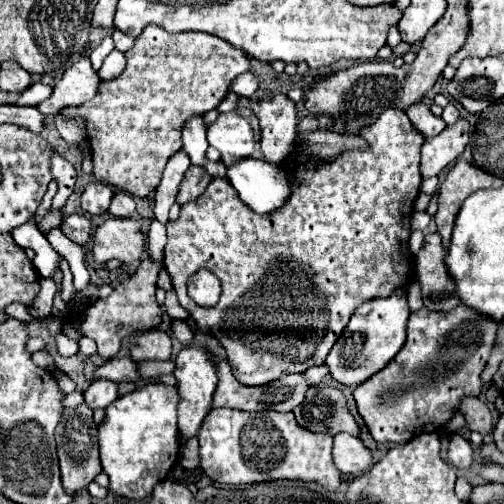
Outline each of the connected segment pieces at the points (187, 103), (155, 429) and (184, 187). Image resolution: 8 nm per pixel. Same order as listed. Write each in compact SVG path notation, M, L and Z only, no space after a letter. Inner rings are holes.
M155 24L145 26L131 50L125 52L127 68L113 80L103 80L95 98L81 106L63 108L67 118L81 118L85 124L85 138L91 146L93 176L99 182L121 188L135 196L147 196L157 188L167 160L181 148L181 128L189 116L201 116L219 106L227 96L229 84L235 76L249 70L249 58L243 50L207 32L169 34Z
M149 384L125 396L119 396L105 408L105 418L99 424L99 454L103 472L109 476L109 490L141 500L153 492L153 486L167 478L179 456L177 430L177 388L165 384Z
M191 166L179 186L179 194L177 194L177 204L183 206L191 200L195 200L211 182L211 176L207 174L207 170L203 166Z

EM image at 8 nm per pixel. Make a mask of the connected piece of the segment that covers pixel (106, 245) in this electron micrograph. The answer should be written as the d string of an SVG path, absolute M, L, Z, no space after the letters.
M107 218L103 222L103 226L99 226L95 232L93 232L93 260L97 264L105 264L109 260L119 260L123 264L131 264L135 260L141 258L145 250L145 238L141 236L139 232L139 224L131 222L131 220L125 220L125 218Z

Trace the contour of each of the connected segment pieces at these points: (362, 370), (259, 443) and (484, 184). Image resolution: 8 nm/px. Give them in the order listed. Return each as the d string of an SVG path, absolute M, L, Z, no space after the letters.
M405 290L395 292L389 298L377 298L377 300L369 300L367 304L361 304L351 316L347 328L343 330L343 336L335 342L335 348L329 352L325 360L329 374L339 384L351 388L369 380L369 376L385 368L385 364L389 364L389 360L393 360L393 356L405 344L407 318L409 318L409 306L407 306Z
M213 408L199 430L201 470L215 482L245 486L271 480L315 482L333 494L341 486L341 472L333 464L333 434L319 434L301 428L291 412L245 412Z
M457 160L457 164L449 170L445 182L439 186L439 210L433 216L437 224L437 232L443 238L443 248L449 248L451 242L451 230L453 220L463 204L463 200L481 188L493 188L503 182L501 178L483 172L475 164L469 164L465 160Z

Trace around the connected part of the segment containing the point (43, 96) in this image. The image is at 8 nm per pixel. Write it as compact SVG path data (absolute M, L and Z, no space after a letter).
M35 82L29 90L25 90L25 92L19 94L19 98L17 98L15 104L17 104L17 106L35 106L35 104L39 104L41 100L47 100L51 92L53 92L51 86L45 86L45 84L41 84L41 82Z

